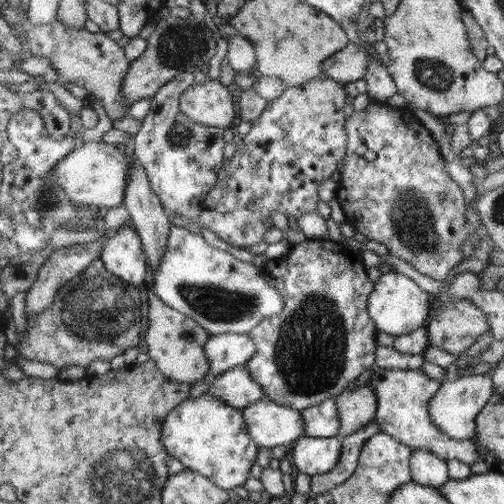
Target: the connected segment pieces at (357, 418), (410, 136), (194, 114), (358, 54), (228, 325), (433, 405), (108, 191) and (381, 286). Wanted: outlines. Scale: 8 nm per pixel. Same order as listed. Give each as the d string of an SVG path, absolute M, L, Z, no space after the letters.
M368 384L358 386L355 390L344 389L334 398L334 403L338 407L341 423L341 430L336 436L340 440L369 424L378 406L376 393Z
M371 101L362 111L354 111L350 117L347 117L345 126L347 151L343 158L344 165L342 166L337 192L337 200L345 214L345 222L352 225L356 231L362 232L369 240L376 240L376 242L386 244L389 254L406 260L418 272L426 274L426 276L430 276L430 278L434 278L438 282L444 282L448 278L450 270L454 266L459 265L463 260L462 245L464 245L466 239L470 238L470 226L465 217L464 192L446 172L439 146L432 138L432 133L424 127L423 123L420 122L418 117L408 107L395 107L377 101Z
M216 79L192 84L180 98L179 109L195 123L223 130L233 124L236 116L232 94Z
M349 42L342 50L326 58L322 69L328 78L345 84L364 78L369 57L364 47Z
M174 224L170 227L166 254L162 256L162 262L154 274L151 288L168 307L192 318L210 336L226 332L250 333L262 320L280 315L285 308L282 293L260 275L253 263L238 260L232 254L208 244L201 234Z
M486 373L464 375L454 381L442 382L440 389L432 396L428 404L428 411L430 411L430 417L435 426L438 426L439 430L447 434L449 438L455 440L472 438L476 433L475 417L491 399L492 388L492 378Z
M104 141L82 142L54 166L50 179L58 183L60 190L66 193L70 200L104 212L124 202L128 174L130 174L130 157L126 155L126 151Z
M391 270L382 274L374 282L374 291L368 300L368 312L377 325L377 331L392 335L393 337L409 334L422 326L426 326L430 309L434 306L436 297L424 292L416 282L403 273Z

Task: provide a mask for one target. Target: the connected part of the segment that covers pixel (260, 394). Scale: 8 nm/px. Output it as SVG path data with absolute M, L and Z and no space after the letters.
M245 365L217 375L206 393L222 399L234 408L246 408L266 397L264 387L258 384Z

